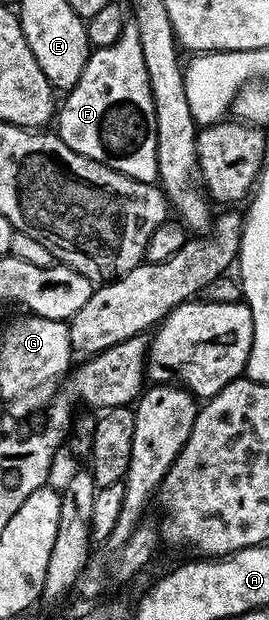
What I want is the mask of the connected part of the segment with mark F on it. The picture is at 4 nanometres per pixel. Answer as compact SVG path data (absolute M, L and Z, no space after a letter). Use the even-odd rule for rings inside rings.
M126 25L115 42L97 47L84 64L80 80L63 98L56 110L56 133L72 152L129 178L158 182L156 112L137 25Z

